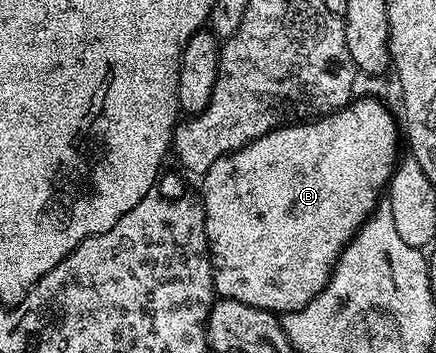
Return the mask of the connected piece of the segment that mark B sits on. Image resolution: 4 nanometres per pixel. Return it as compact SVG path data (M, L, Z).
M356 98L337 112L330 112L326 116L313 118L307 122L289 122L272 132L267 132L254 142L242 145L237 152L231 152L228 156L218 158L218 162L214 162L214 166L210 166L210 170L202 178L206 238L208 239L208 252L212 256L212 277L217 297L246 302L246 306L254 306L277 314L296 312L306 307L326 287L332 276L332 269L336 267L336 261L344 253L344 248L381 203L382 193L387 189L388 183L392 180L392 174L396 170L398 163L396 151L400 146L402 148L402 136L398 131L397 117L396 120L392 117L391 110L380 100Z

